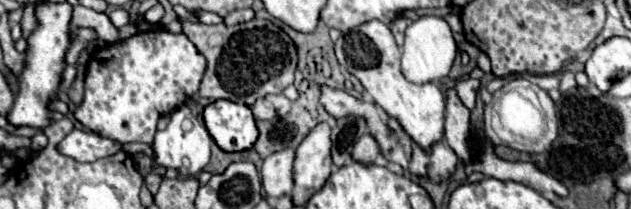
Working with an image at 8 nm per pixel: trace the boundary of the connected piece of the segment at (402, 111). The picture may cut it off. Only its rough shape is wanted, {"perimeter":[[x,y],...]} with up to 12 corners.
{"perimeter":[[378,20],[344,32],[336,58],[426,152],[444,140],[444,94],[400,72]]}

